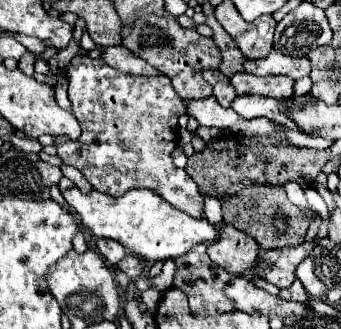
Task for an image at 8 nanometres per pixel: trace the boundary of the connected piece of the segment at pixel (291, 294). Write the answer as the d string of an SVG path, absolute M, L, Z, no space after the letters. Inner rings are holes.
M294 280L290 288L280 290L278 294L282 300L294 300L294 302L306 302L308 300L308 293L305 288L300 288L300 280Z

